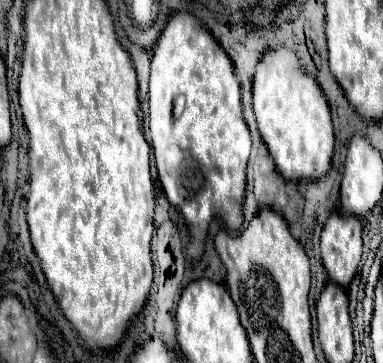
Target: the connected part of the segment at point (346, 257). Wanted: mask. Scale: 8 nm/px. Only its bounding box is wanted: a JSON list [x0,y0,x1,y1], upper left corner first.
[320,212,362,288]

